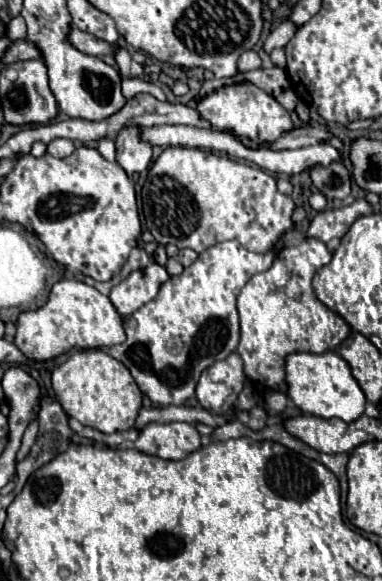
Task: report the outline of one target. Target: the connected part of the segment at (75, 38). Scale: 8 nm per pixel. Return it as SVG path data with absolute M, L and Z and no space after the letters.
M71 28L67 34L67 40L71 42L71 46L75 46L77 50L85 52L85 54L93 54L93 56L103 56L103 54L113 54L115 46L91 36L89 32L83 32L79 28Z

